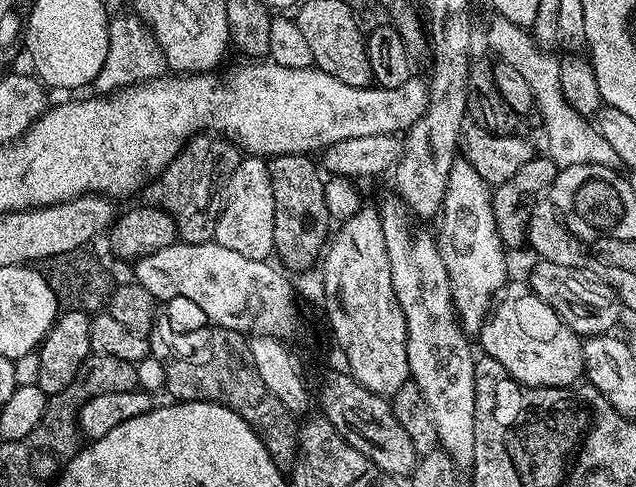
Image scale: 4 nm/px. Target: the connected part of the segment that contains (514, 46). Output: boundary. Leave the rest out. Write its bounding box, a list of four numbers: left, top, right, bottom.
[487,17,620,168]

